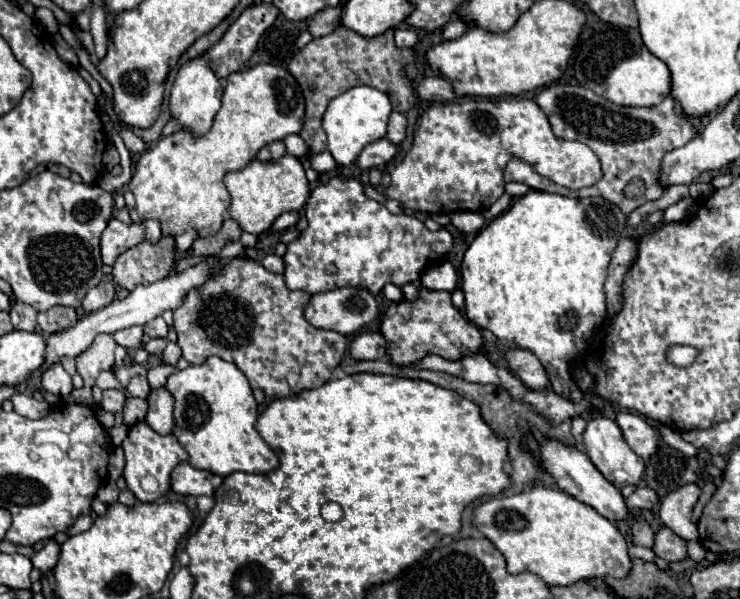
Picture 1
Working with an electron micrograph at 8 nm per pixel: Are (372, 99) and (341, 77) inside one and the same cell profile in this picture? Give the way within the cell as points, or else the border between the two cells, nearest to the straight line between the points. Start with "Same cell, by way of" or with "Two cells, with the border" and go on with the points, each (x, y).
Two cells, with the border (324, 114), (328, 104), (336, 96), (359, 85), (370, 85), (372, 88), (381, 89), (382, 92), (385, 92), (392, 103), (393, 111)

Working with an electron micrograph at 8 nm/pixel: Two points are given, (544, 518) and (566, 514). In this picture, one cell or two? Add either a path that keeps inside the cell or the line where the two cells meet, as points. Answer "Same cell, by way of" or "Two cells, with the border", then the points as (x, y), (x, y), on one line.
Same cell, by way of (551, 525)

